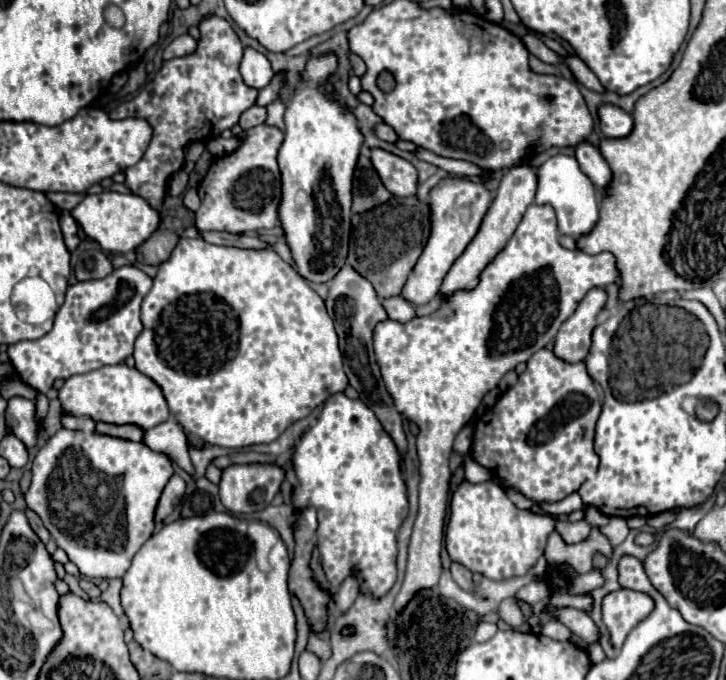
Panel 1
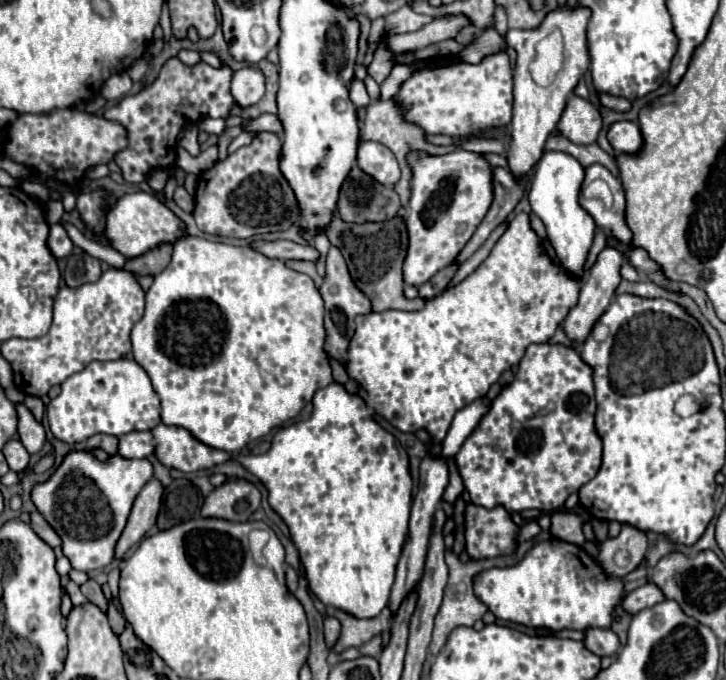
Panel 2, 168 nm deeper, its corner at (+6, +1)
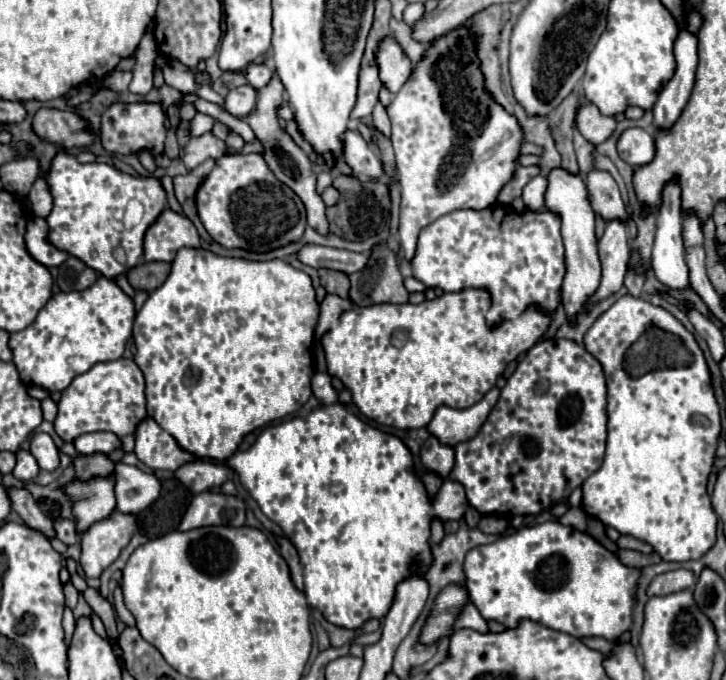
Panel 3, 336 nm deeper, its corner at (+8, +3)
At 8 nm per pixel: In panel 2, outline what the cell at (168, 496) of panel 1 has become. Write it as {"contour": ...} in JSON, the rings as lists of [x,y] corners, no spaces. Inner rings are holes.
{"contour":[[[151,479],[141,489],[141,493],[137,495],[137,499],[133,503],[127,527],[117,543],[117,551],[115,551],[117,559],[121,559],[155,525],[157,513],[161,509],[161,497],[163,497],[163,485],[159,479]]]}

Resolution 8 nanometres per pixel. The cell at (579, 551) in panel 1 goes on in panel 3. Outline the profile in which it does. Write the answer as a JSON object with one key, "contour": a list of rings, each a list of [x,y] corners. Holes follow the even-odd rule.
{"contour":[[[621,535],[617,545],[619,545],[619,549],[635,549],[635,551],[641,551],[641,553],[651,553],[653,551],[651,545],[643,543],[643,541],[635,539],[635,537],[629,537],[629,535]]]}

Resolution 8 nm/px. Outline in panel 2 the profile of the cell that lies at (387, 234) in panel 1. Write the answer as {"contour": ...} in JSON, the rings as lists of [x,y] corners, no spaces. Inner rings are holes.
{"contour":[[[335,213],[333,223],[329,225],[327,237],[329,237],[331,245],[339,247],[339,251],[343,253],[355,285],[371,299],[373,311],[387,311],[387,309],[419,311],[425,305],[423,299],[409,301],[409,299],[403,297],[401,267],[403,267],[403,261],[405,261],[405,255],[407,255],[407,247],[409,247],[405,219],[395,215],[393,219],[383,221],[383,223],[353,225],[353,223],[345,223],[343,219],[339,218],[339,215]]]}

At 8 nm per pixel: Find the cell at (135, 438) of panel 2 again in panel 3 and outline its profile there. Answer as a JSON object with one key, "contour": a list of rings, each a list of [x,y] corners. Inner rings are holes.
{"contour":[[[83,433],[77,439],[73,439],[73,445],[83,455],[93,455],[93,453],[107,455],[113,449],[121,447],[121,441],[119,437],[115,437],[115,433]]]}

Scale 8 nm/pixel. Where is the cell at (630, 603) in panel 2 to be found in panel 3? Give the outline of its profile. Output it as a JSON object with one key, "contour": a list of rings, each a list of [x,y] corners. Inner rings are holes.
{"contour":[[[675,569],[675,571],[667,571],[661,573],[653,579],[653,583],[647,589],[647,595],[667,595],[667,593],[675,593],[675,591],[683,591],[695,585],[695,573],[689,569]]]}

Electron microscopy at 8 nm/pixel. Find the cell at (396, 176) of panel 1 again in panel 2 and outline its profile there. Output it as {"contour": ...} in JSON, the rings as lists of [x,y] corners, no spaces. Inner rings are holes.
{"contour":[[[361,141],[357,161],[365,173],[373,175],[373,179],[385,187],[393,187],[401,179],[401,169],[395,155],[381,143]]]}

